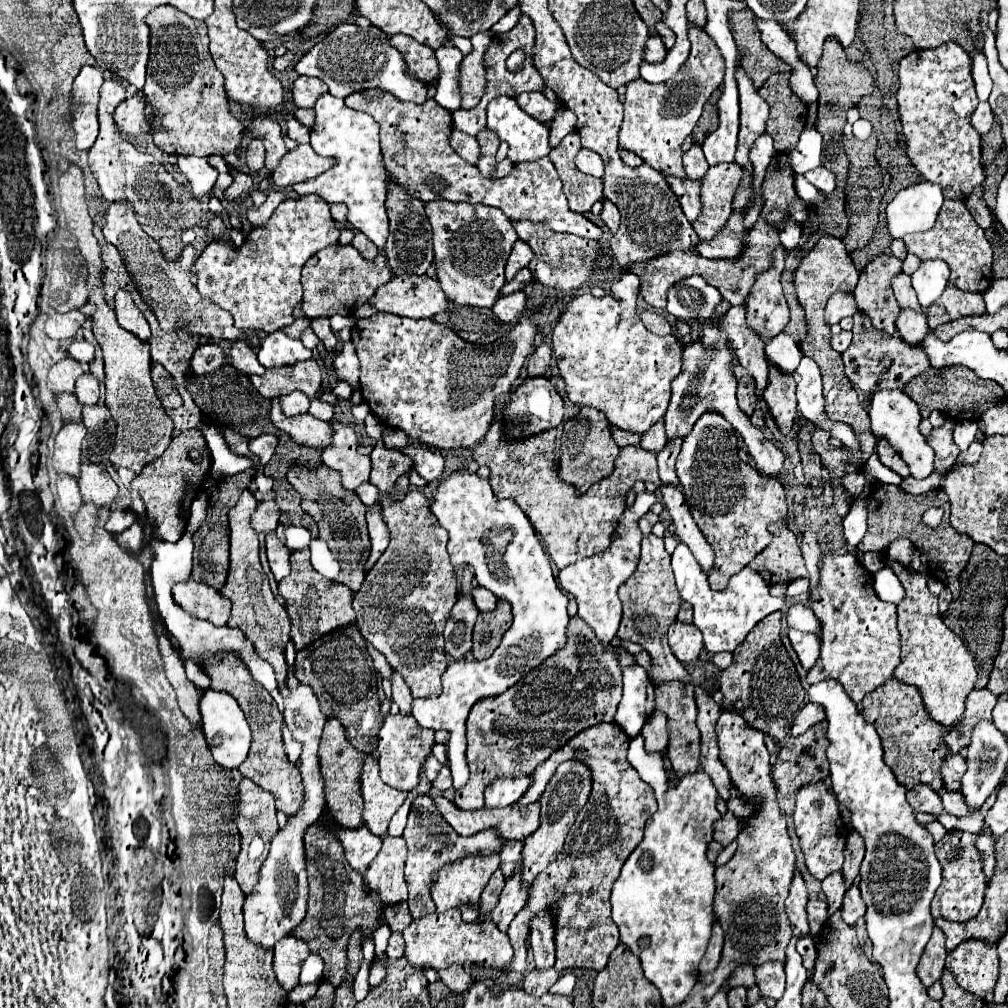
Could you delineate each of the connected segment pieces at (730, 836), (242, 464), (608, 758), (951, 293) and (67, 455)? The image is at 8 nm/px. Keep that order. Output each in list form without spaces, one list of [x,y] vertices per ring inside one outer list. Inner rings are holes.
[[[726,811],[724,817],[714,825],[714,839],[724,847],[732,843],[738,837],[738,833],[740,833],[740,821],[736,815],[732,815],[732,811]]]
[[[202,427],[202,433],[206,435],[208,447],[212,453],[212,479],[214,481],[222,481],[222,477],[228,477],[230,473],[242,473],[254,465],[250,457],[240,457],[228,449],[222,439],[222,433],[218,433],[216,427],[212,429]]]
[[[598,723],[580,731],[566,743],[566,747],[558,749],[546,763],[538,765],[532,783],[526,795],[516,801],[512,807],[528,807],[538,801],[552,779],[556,767],[562,761],[574,759],[584,763],[592,773],[592,793],[588,803],[578,813],[576,823],[572,825],[564,849],[556,863],[550,863],[530,885],[530,895],[526,907],[516,915],[508,929],[510,943],[514,947],[512,971],[526,973],[528,969],[528,947],[526,939],[530,935],[530,919],[542,911],[550,911],[554,917],[554,941],[556,941],[556,971],[564,969],[596,969],[602,971],[608,963],[610,953],[616,949],[618,927],[610,915],[610,891],[614,881],[620,875],[622,865],[634,851],[634,847],[642,841],[644,825],[650,815],[656,811],[656,799],[650,791],[650,785],[640,779],[640,775],[630,767],[626,759],[626,751],[630,745],[630,737],[616,723]]]
[[[948,285],[942,297],[926,309],[928,325],[932,331],[942,323],[948,323],[966,315],[984,315],[984,313],[986,313],[986,305],[982,295],[960,291],[954,285]]]
[[[66,423],[56,435],[56,447],[52,455],[52,465],[60,475],[78,477],[82,465],[82,439],[86,435],[86,427],[80,423]]]

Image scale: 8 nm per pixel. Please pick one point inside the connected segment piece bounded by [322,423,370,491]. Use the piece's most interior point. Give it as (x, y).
(343, 456)

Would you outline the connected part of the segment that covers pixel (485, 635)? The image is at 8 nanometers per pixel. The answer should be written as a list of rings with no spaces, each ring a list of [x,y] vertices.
[[[500,601],[494,611],[480,613],[478,621],[474,625],[474,659],[482,661],[494,653],[494,649],[500,645],[500,639],[504,631],[512,625],[512,613],[510,603]]]

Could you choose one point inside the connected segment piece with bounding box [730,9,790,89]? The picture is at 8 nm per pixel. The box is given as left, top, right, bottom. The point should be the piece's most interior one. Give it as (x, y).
(758, 62)

